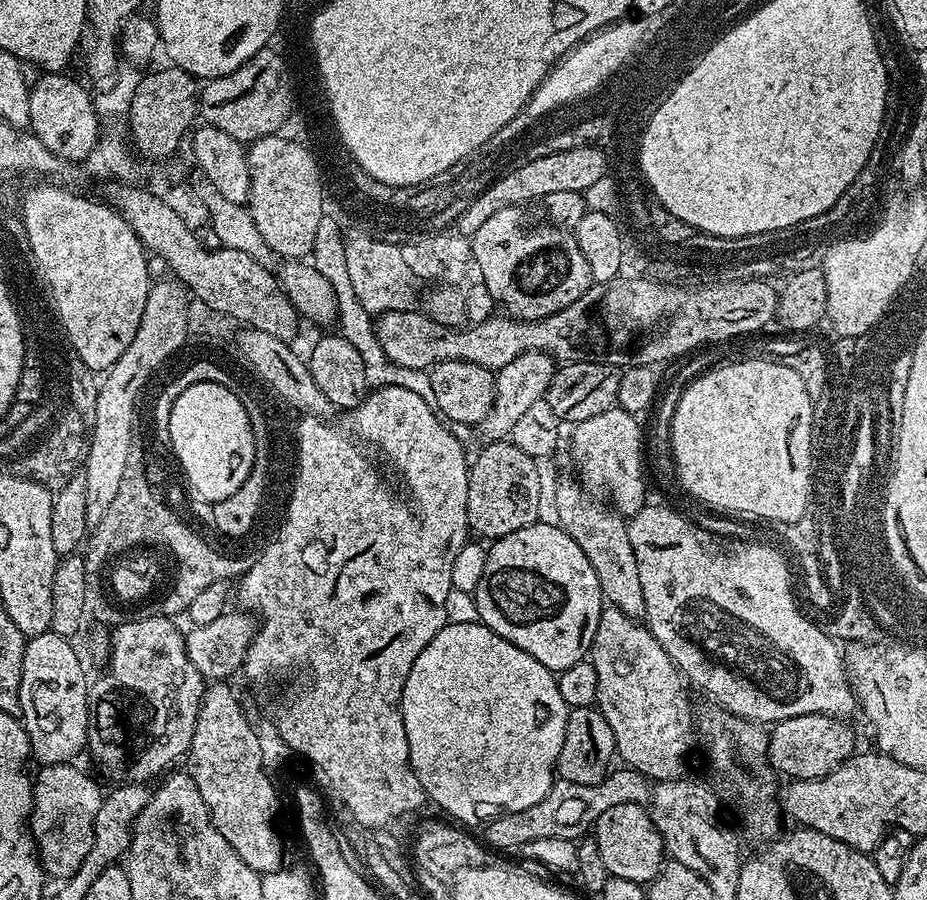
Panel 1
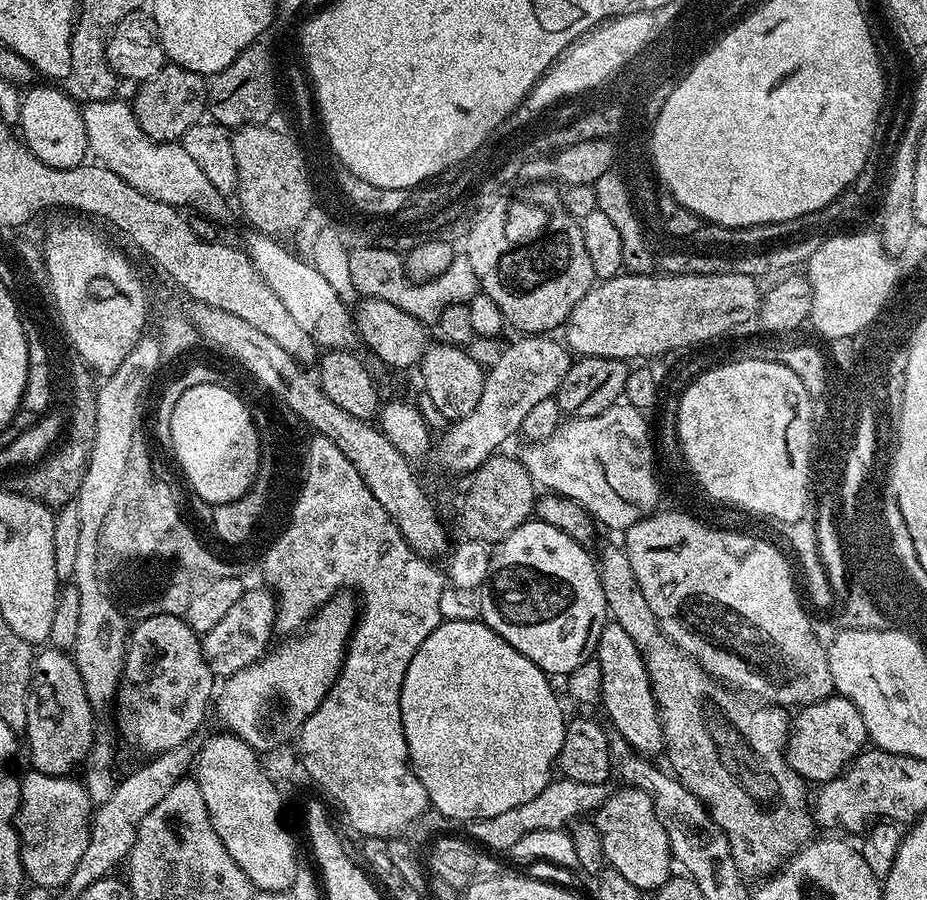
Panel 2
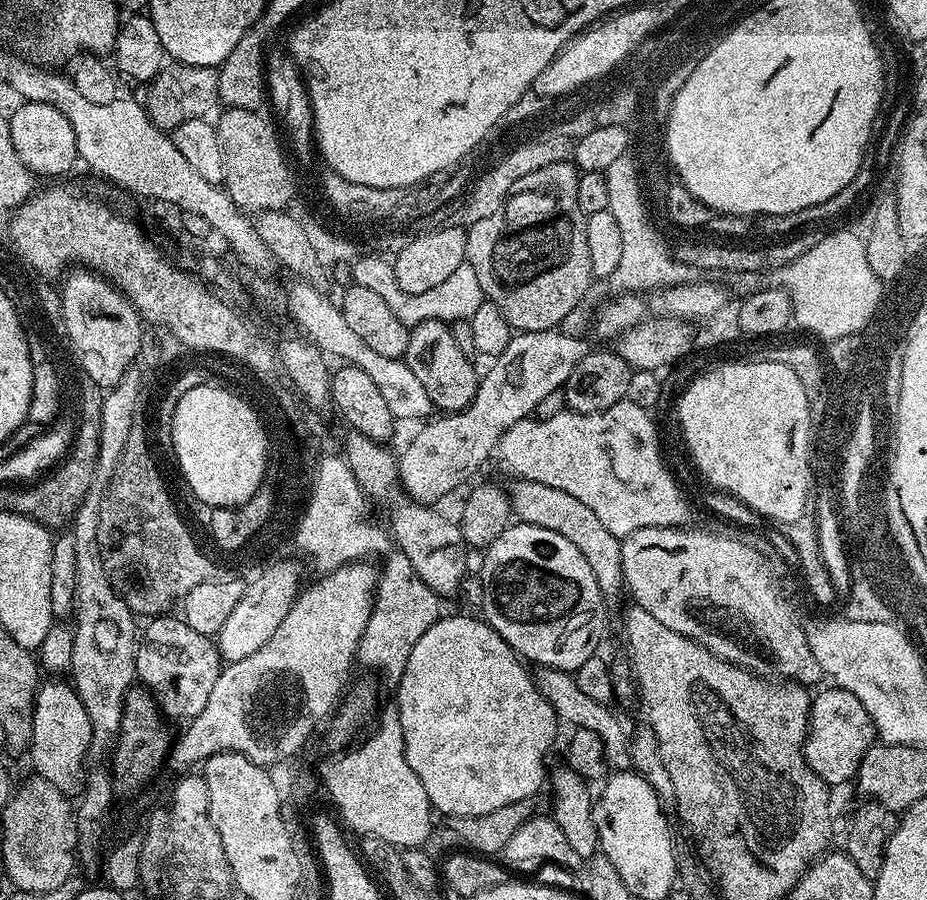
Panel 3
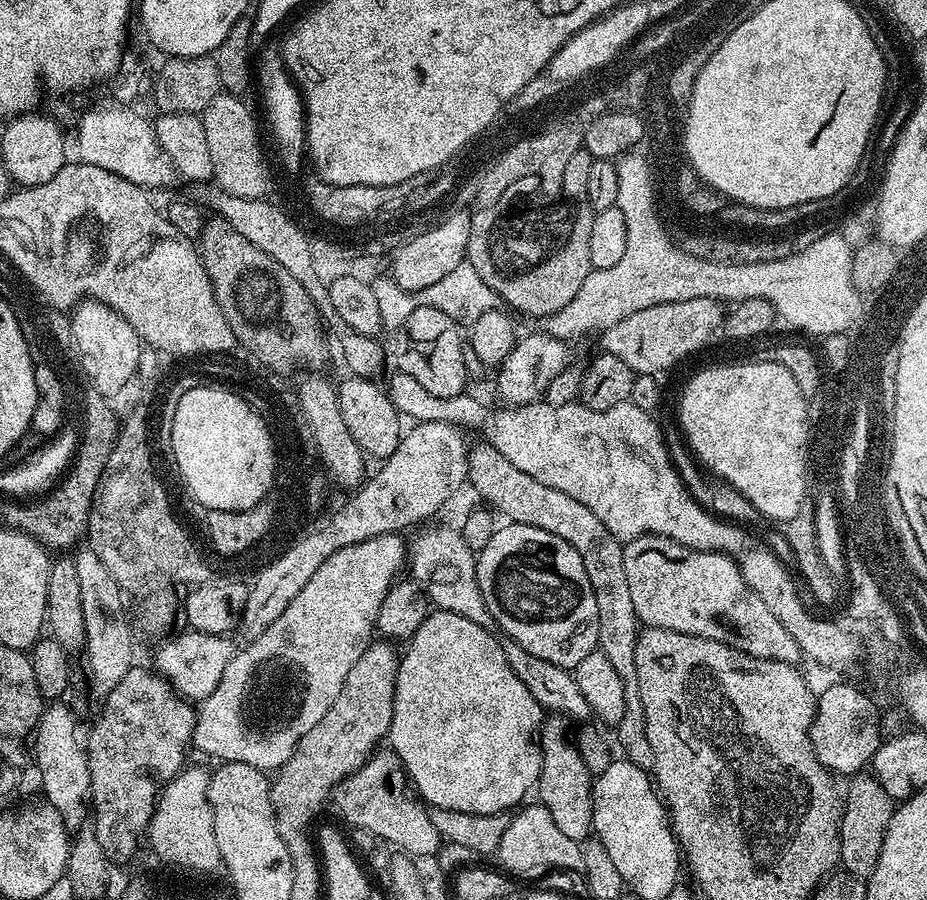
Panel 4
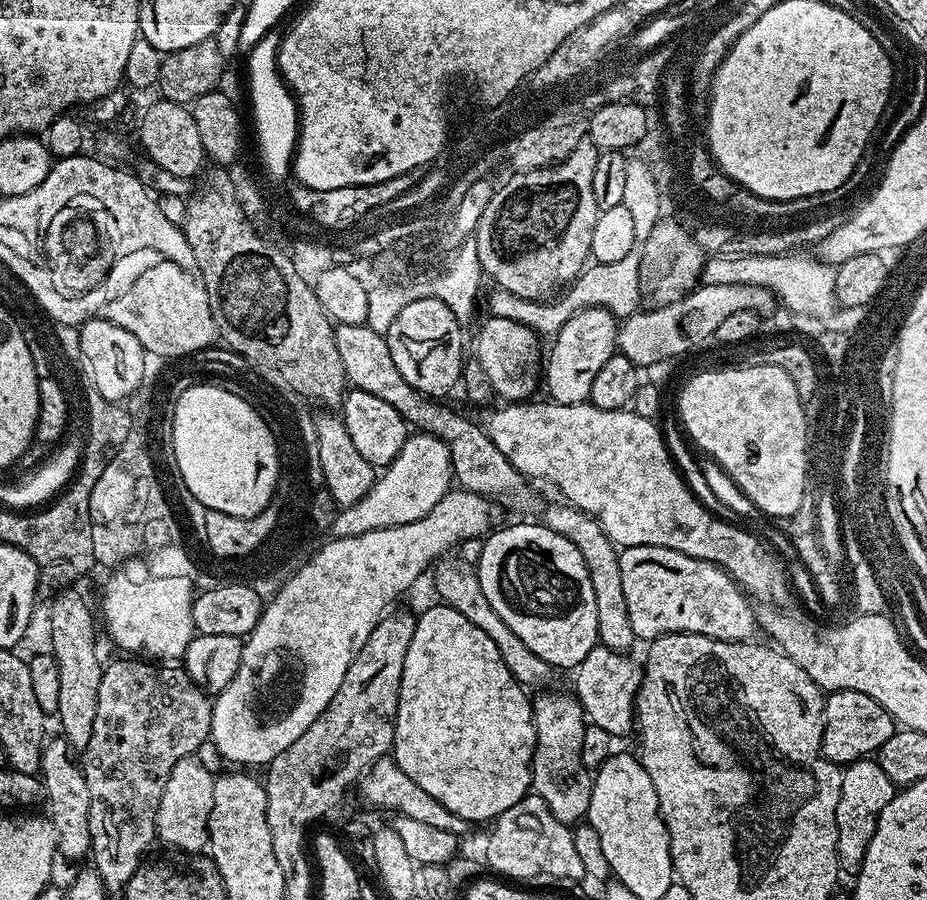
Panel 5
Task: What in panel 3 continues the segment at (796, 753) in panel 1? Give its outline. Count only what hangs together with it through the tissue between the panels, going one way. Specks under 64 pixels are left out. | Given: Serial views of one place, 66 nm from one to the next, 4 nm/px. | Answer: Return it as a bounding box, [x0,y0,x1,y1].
[804,686,877,786]

